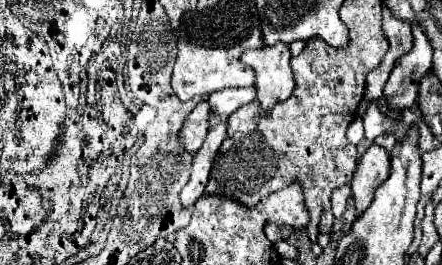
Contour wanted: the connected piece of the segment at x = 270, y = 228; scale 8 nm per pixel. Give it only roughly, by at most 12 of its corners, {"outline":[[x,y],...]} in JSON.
{"outline":[[269,223],[265,235],[271,243],[287,239],[295,229]]}

